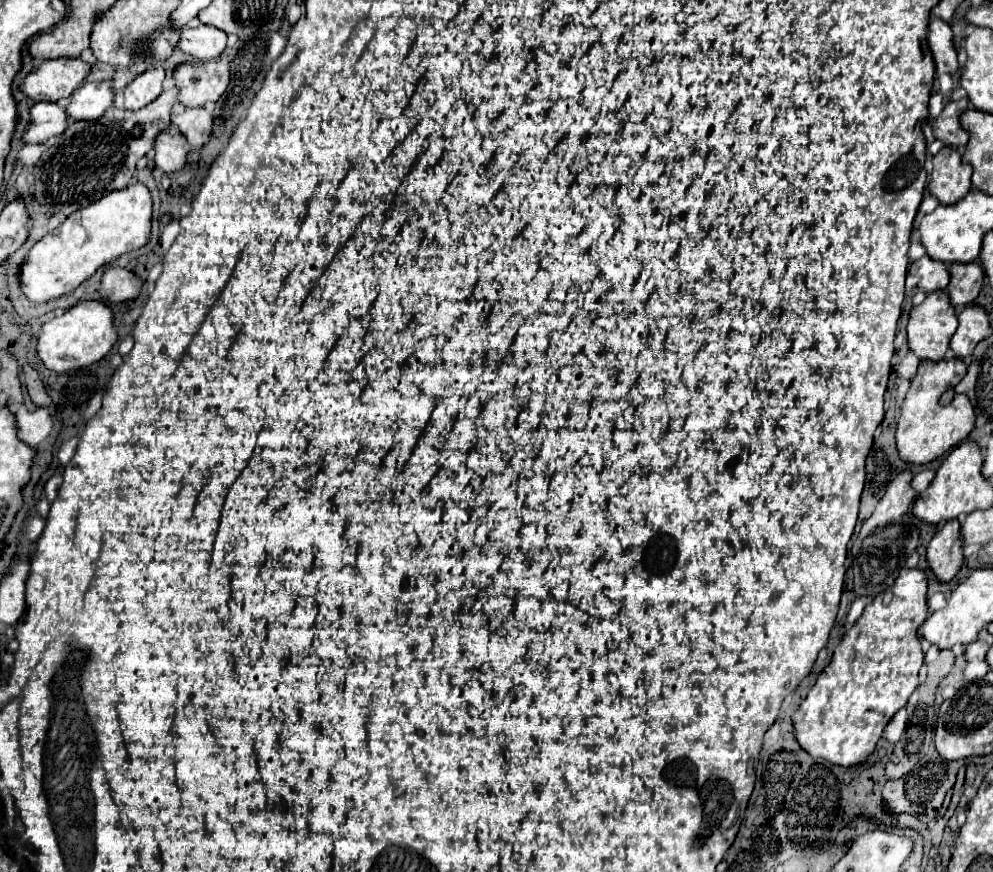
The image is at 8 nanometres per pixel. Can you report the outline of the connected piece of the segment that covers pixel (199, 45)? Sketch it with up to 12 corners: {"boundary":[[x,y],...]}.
{"boundary":[[200,24],[184,28],[178,48],[194,60],[218,58],[228,36]]}

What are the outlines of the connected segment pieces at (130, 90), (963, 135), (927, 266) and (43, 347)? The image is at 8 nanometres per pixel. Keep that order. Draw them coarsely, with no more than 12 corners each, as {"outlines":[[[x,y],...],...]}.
{"outlines":[[[154,66],[124,88],[124,108],[140,110],[162,94],[164,68]],[[968,98],[952,100],[932,124],[934,136],[950,146],[964,146],[968,130],[960,116]],[[922,256],[908,272],[924,292],[944,290],[950,282],[944,262]],[[84,300],[44,322],[38,354],[66,372],[118,342],[114,312]]]}

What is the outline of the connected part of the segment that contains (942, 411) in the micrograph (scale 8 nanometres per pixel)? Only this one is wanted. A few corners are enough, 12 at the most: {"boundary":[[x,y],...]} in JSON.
{"boundary":[[956,356],[920,362],[902,402],[902,460],[928,464],[968,438],[968,396]]}

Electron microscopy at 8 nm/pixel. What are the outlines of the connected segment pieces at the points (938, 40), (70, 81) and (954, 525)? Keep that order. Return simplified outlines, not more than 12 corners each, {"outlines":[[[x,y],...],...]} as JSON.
{"outlines":[[[930,20],[928,44],[936,74],[956,74],[956,56],[952,28]],[[80,58],[42,62],[24,78],[34,102],[66,100],[92,66]],[[946,522],[928,544],[928,564],[940,582],[964,562],[960,522]]]}

